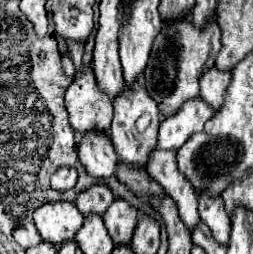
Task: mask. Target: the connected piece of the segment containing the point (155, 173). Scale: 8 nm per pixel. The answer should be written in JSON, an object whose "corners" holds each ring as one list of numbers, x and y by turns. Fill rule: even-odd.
{"corners":[[156,149,152,153,152,159,148,161,148,169,146,171,148,171,148,175,152,179,156,179,156,183,160,183,164,187,166,195,176,201,184,225,188,229,194,229,196,223,200,223,200,217,198,217,198,197,196,197,192,185,176,169,174,155,176,155,174,151]]}

